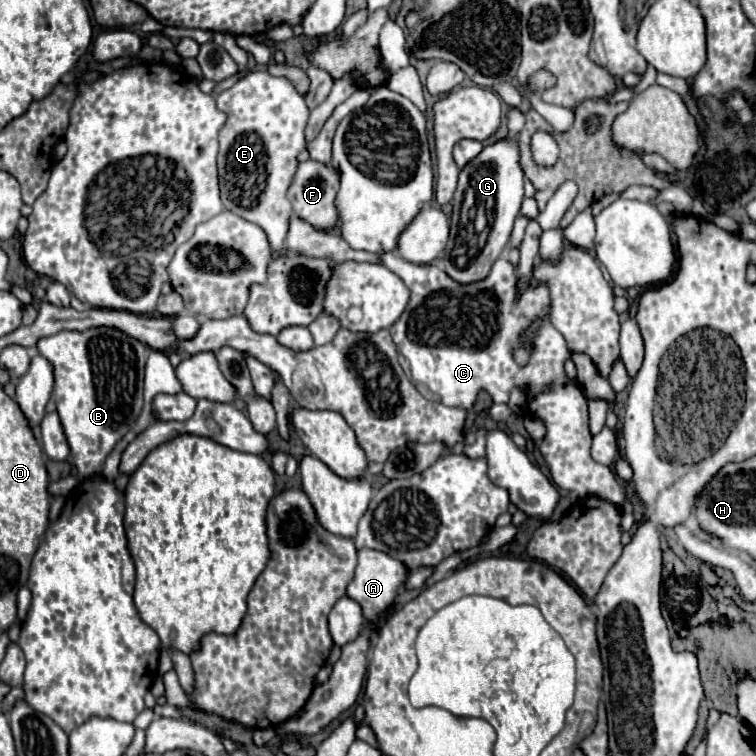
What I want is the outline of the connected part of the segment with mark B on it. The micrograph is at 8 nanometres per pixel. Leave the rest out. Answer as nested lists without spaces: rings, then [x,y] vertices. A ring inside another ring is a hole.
[[[98,327],[86,331],[60,331],[54,337],[42,337],[38,341],[38,351],[54,367],[54,391],[56,413],[60,417],[64,435],[68,439],[72,463],[80,479],[94,477],[100,473],[104,459],[112,453],[116,443],[134,427],[142,411],[142,385],[144,385],[144,365],[146,365],[146,345],[130,339],[118,329]]]

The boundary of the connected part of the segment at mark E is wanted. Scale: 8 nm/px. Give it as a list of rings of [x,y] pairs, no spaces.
[[[256,71],[222,91],[216,97],[216,107],[228,115],[220,131],[218,153],[222,203],[234,215],[262,227],[268,235],[270,249],[280,251],[292,213],[286,189],[298,167],[296,155],[306,149],[304,129],[310,111],[304,97],[286,77],[272,77],[268,71]]]

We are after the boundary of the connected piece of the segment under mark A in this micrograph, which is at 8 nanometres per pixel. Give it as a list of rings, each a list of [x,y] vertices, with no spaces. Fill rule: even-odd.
[[[360,549],[358,551],[358,565],[356,565],[356,573],[352,577],[352,581],[348,583],[348,597],[354,599],[364,613],[366,621],[376,621],[386,607],[394,601],[396,593],[400,591],[402,583],[406,581],[406,565],[398,563],[398,559],[382,553],[382,551],[372,551],[372,549]]]

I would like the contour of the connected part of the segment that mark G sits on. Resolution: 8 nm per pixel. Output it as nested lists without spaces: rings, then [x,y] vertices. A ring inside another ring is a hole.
[[[504,137],[484,145],[484,149],[460,171],[458,187],[452,197],[450,239],[444,251],[442,269],[460,283],[484,279],[510,239],[512,225],[520,213],[522,199],[524,171],[520,167],[518,141],[514,137]],[[482,213],[486,213],[484,227],[478,225],[480,217],[484,217]]]

